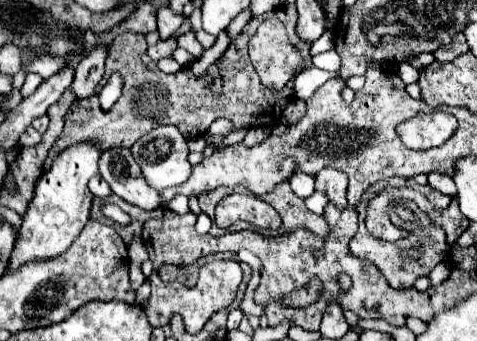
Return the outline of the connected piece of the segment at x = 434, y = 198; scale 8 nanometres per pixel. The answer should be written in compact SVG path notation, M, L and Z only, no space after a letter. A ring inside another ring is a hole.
M413 182L409 188L421 192L421 194L423 194L435 208L447 208L447 206L451 204L451 196L445 196L445 194L441 194L439 190L433 190L429 184L427 184L427 186L419 186L419 184Z

